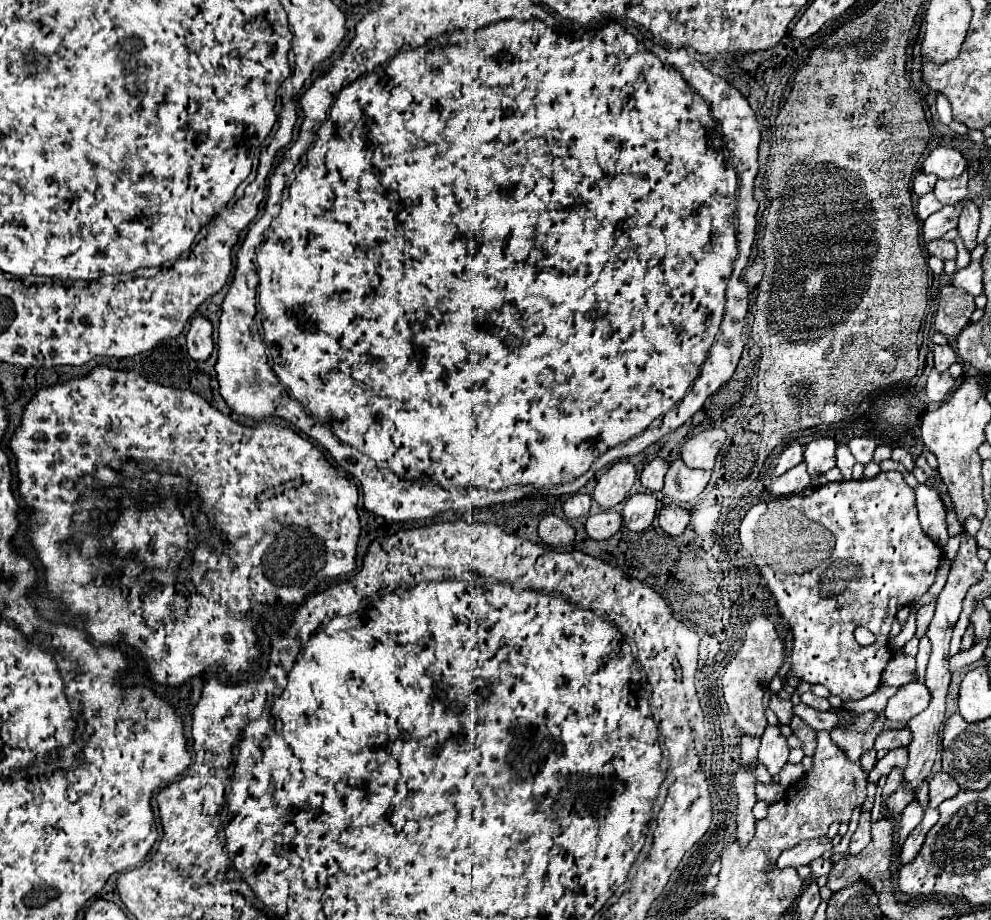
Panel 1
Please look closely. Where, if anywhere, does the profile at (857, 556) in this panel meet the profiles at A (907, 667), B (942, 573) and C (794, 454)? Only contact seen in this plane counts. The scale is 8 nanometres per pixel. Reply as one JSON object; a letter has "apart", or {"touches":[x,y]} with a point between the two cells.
{"A":{"touches":[883,669]},"B":{"touches":[935,574]},"C":"apart"}

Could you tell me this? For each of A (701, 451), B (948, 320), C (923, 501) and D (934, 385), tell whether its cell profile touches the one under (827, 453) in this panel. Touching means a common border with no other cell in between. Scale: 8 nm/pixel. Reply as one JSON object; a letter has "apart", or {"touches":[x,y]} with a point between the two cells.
{"A":"apart","B":"apart","C":"apart","D":"apart"}

